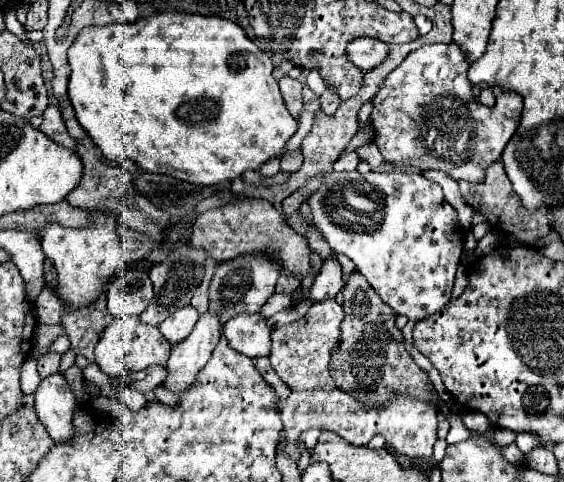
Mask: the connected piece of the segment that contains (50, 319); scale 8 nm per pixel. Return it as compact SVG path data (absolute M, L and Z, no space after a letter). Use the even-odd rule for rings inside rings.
M43 288L41 296L35 300L35 314L37 320L43 324L61 324L61 300L51 288Z

